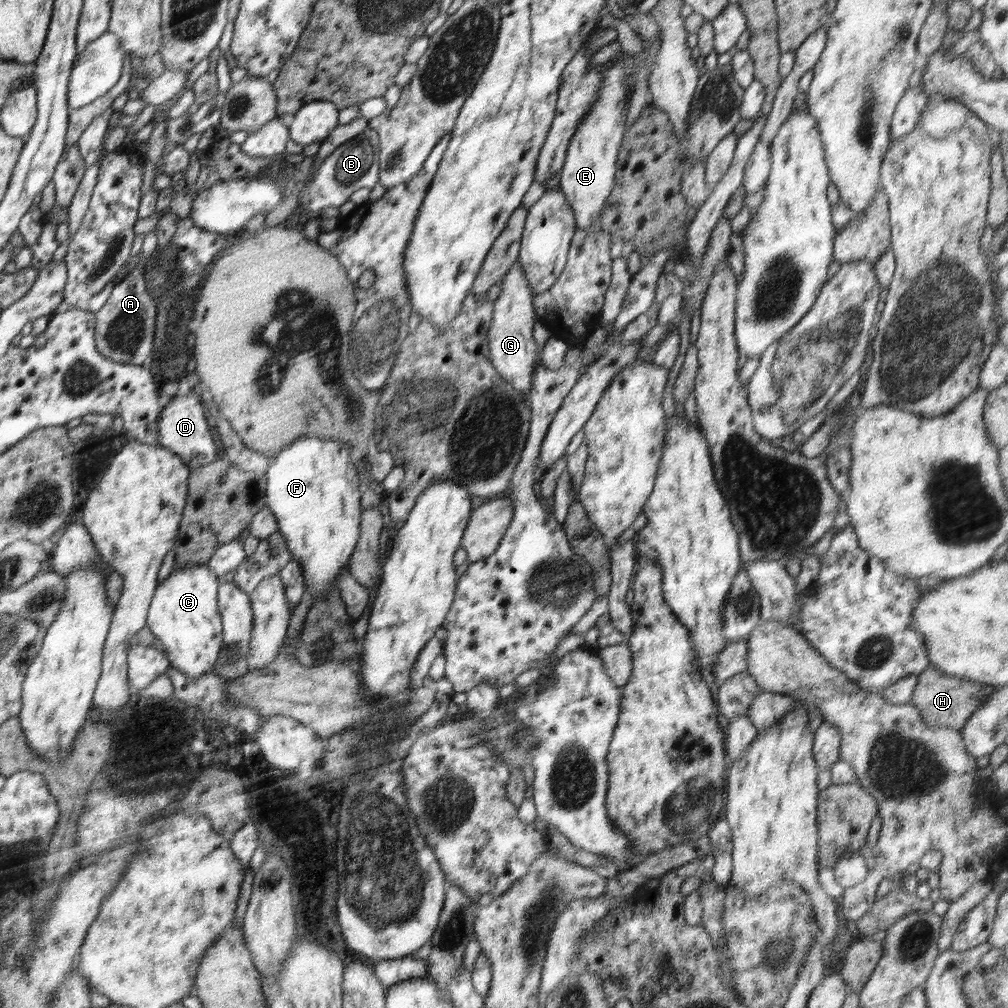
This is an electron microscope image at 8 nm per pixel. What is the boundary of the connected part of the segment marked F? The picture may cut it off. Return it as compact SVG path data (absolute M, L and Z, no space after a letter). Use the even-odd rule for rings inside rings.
M302 435L287 444L282 451L270 460L267 478L266 505L278 520L278 532L286 540L291 560L298 560L304 567L305 590L311 593L312 600L319 594L327 594L331 586L336 586L336 575L348 562L354 546L359 540L359 523L362 490L359 475L350 457L350 445L336 439L326 439Z

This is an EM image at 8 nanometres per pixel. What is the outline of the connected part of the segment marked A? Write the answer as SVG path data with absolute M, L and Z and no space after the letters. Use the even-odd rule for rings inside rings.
M156 230L145 234L141 246L142 258L138 266L130 271L114 288L106 303L95 314L95 345L98 352L113 362L124 364L147 365L150 361L156 334L156 300L146 290L144 264L157 246Z

